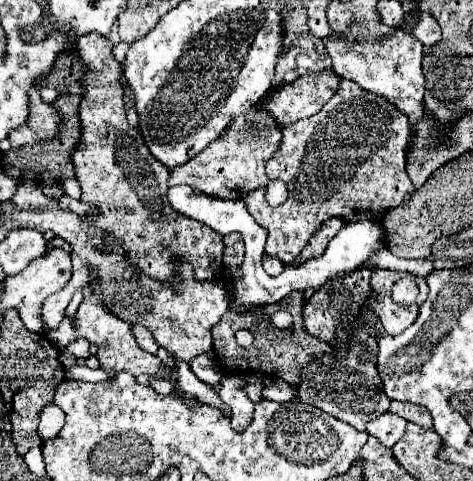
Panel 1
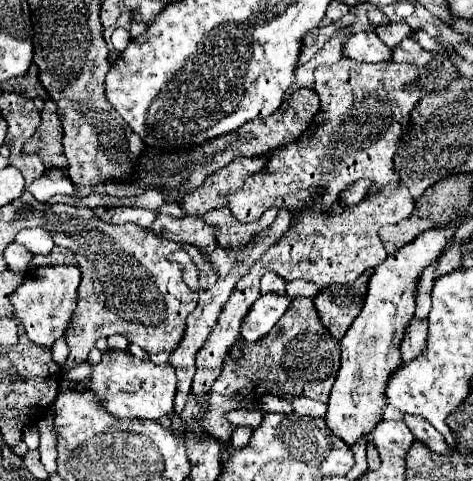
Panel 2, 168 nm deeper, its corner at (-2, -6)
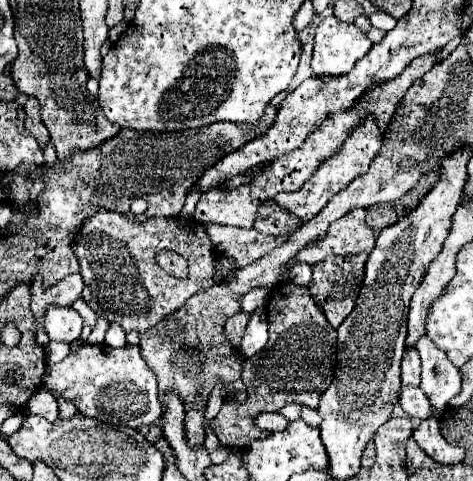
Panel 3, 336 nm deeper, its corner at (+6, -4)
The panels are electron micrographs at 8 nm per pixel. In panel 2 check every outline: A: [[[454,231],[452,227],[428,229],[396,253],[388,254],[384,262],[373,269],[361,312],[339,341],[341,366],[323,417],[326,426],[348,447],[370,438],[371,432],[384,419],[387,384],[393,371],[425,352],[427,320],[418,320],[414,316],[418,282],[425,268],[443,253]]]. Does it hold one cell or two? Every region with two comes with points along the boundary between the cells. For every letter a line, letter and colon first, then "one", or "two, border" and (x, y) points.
A: two, border (414, 318), (408, 323), (400, 340), (399, 350), (403, 362)

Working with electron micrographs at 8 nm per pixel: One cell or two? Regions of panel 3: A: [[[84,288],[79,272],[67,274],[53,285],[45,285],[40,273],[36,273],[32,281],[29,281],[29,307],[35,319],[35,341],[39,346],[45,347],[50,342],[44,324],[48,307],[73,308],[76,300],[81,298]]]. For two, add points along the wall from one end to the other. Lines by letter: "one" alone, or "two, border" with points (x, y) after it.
A: one

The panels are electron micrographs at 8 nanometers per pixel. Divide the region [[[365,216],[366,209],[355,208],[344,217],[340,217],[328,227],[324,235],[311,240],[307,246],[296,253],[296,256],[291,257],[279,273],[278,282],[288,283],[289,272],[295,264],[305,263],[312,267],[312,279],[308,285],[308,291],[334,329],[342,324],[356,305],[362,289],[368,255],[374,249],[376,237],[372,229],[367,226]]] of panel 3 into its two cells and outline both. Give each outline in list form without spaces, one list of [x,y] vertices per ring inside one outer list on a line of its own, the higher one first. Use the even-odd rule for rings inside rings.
[[[355,208],[355,210],[348,212],[344,217],[340,217],[340,219],[334,221],[324,235],[315,238],[315,240],[311,240],[307,246],[304,246],[304,248],[301,248],[301,250],[296,253],[296,256],[291,257],[291,260],[281,268],[278,282],[289,282],[289,272],[295,267],[295,264],[305,263],[313,267],[315,264],[327,259],[330,255],[357,256],[362,253],[370,255],[374,249],[376,237],[372,229],[367,226],[365,216],[366,209]]]
[[[365,253],[357,256],[333,256],[330,255],[324,261],[312,267],[312,279],[308,285],[308,291],[317,306],[322,309],[327,322],[332,328],[337,329],[345,317],[352,312],[356,300],[362,289],[365,265],[368,255]]]

